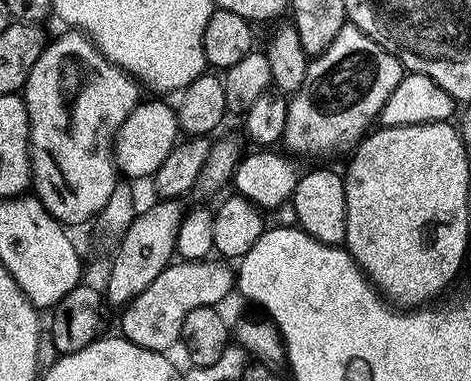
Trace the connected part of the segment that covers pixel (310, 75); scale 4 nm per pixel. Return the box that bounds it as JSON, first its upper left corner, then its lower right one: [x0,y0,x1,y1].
[281,24,405,155]

